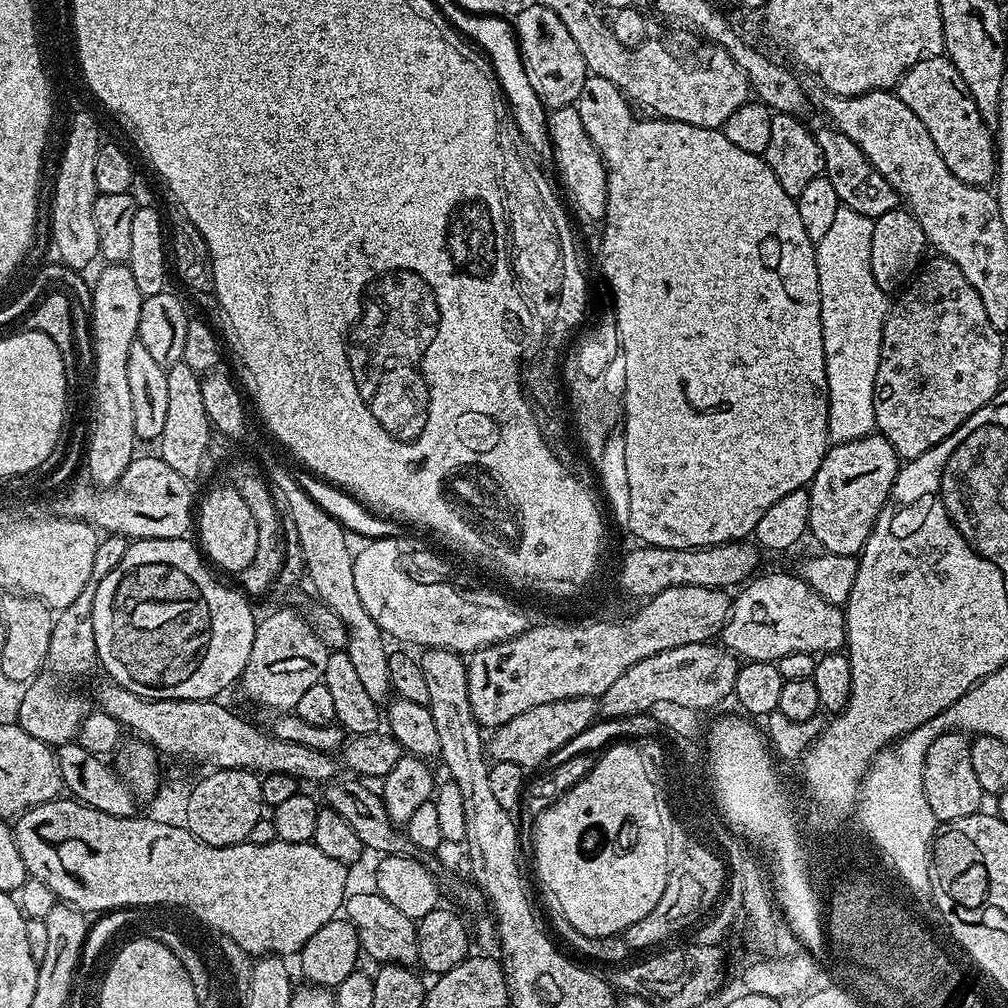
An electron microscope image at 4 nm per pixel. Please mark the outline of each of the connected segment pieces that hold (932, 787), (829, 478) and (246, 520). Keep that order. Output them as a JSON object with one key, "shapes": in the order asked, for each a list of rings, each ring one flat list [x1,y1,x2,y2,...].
{"shapes":[[[955,731,934,738,926,750,922,782,926,786,926,802,930,802,930,810,934,810,937,821,966,818,981,811,982,793,974,774,974,765,970,763,971,746,972,740,965,733]],[[879,434,863,436,845,444,833,443,829,447,822,458,822,466,818,466,818,474,814,474,812,483,807,489,810,498,808,532,821,544,819,547,823,551,859,557,866,538,870,538,874,530,874,522,880,517,884,505,888,503,888,495,901,467,902,461,897,456,894,446,890,446,887,438]],[[225,486,210,489,204,501,198,504,198,528,199,524,199,547,217,569,225,568,232,574,239,574,246,566,250,566,254,550,258,547,257,527,254,526,254,517,250,515,250,506,246,506,242,494,238,494,236,488]]]}

